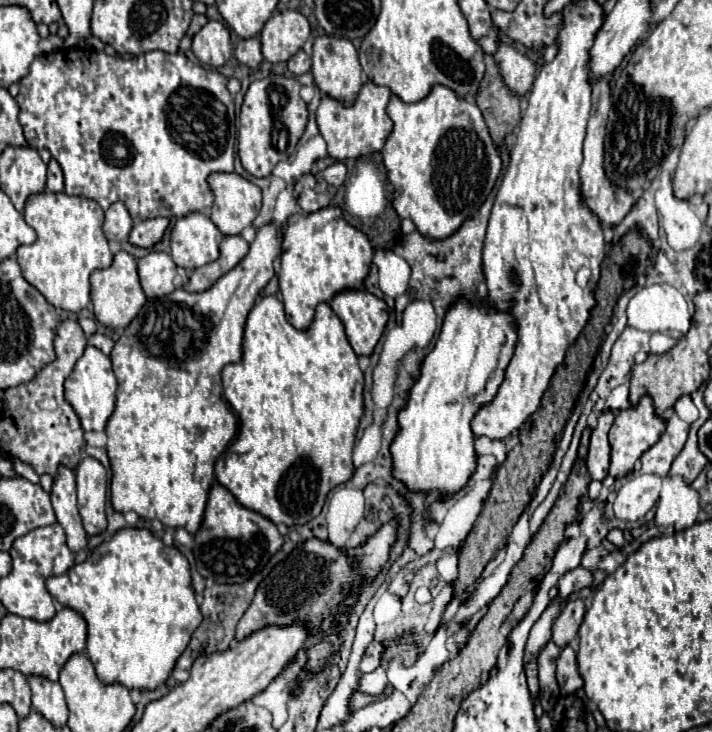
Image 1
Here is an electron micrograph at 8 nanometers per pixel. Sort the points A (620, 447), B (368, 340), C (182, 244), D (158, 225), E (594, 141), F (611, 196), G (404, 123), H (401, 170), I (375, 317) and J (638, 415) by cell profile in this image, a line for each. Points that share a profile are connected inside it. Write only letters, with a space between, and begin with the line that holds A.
A J
B I
C
D
E F
G H

